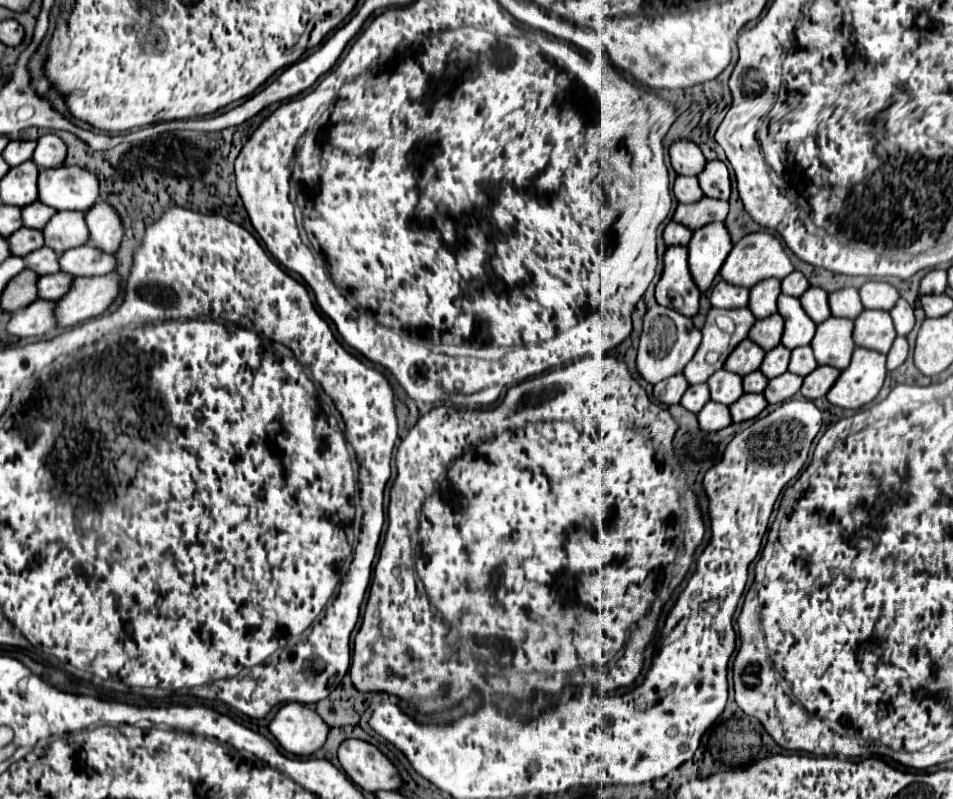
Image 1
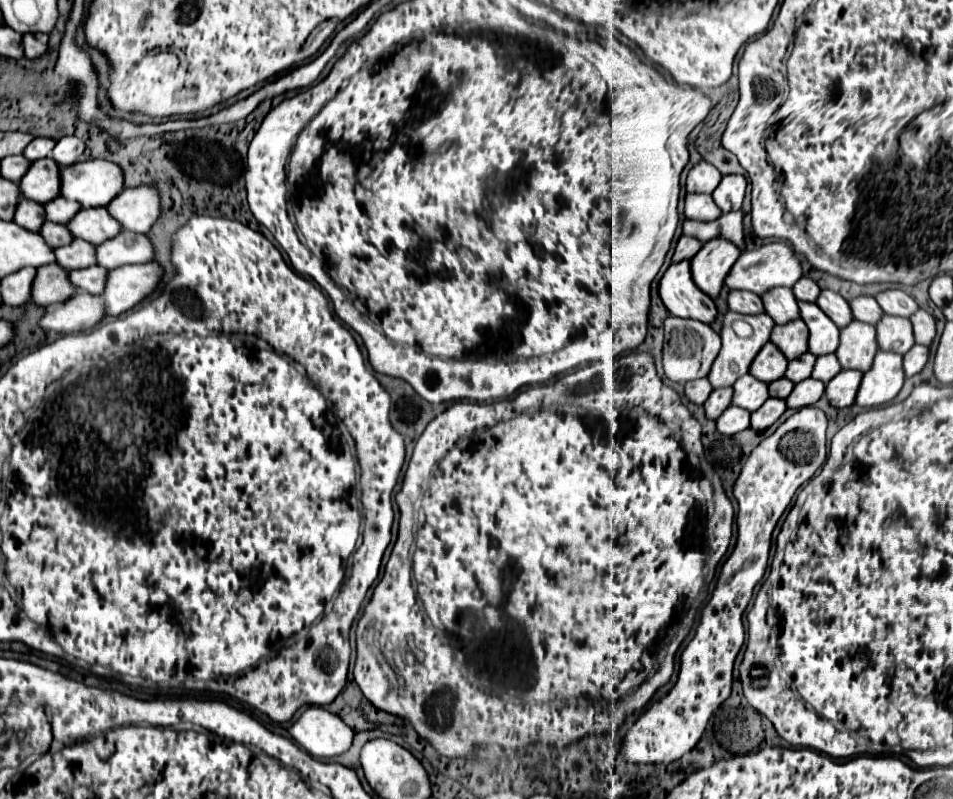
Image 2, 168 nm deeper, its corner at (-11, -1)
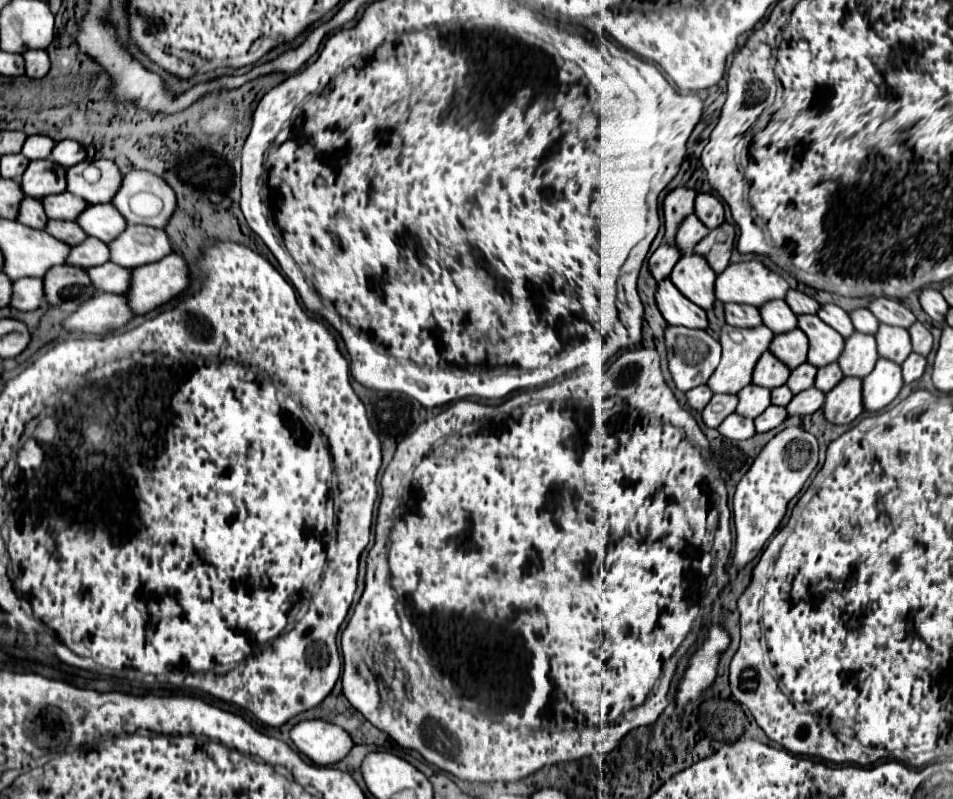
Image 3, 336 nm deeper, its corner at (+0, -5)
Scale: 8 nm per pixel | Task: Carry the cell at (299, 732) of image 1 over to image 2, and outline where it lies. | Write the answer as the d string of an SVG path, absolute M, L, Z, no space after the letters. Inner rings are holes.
M308 707L288 729L292 739L312 757L330 759L350 749L354 731L324 707Z

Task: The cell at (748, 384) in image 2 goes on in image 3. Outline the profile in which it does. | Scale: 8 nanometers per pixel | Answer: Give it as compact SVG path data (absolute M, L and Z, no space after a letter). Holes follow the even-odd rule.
M749 385L739 393L737 413L749 419L759 417L771 405L771 391L759 385Z

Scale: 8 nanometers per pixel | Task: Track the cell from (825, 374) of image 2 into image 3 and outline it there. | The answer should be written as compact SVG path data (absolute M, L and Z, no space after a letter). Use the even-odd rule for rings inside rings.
M831 363L827 367L821 367L817 371L817 379L815 379L815 387L821 389L823 393L831 391L831 387L835 387L839 381L843 379L843 371L839 369L837 363Z

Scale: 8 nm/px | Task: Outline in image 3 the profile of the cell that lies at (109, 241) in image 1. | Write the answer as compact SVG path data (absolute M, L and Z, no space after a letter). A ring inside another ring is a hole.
M129 171L123 177L123 185L119 193L113 197L113 205L119 209L119 213L129 221L129 223L139 223L139 225L149 225L149 227L165 227L167 219L175 213L177 199L175 191L159 175L151 175L149 171Z

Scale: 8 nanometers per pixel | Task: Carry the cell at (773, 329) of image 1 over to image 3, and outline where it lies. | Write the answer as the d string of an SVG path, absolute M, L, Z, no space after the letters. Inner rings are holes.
M793 329L791 333L775 335L771 349L769 349L779 361L783 361L789 369L795 369L807 361L809 351L809 339L801 329Z

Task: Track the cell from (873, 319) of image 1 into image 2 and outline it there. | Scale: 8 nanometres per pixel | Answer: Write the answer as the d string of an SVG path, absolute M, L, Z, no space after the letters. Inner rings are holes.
M884 315L876 325L876 341L882 351L894 351L904 355L914 345L910 321Z

